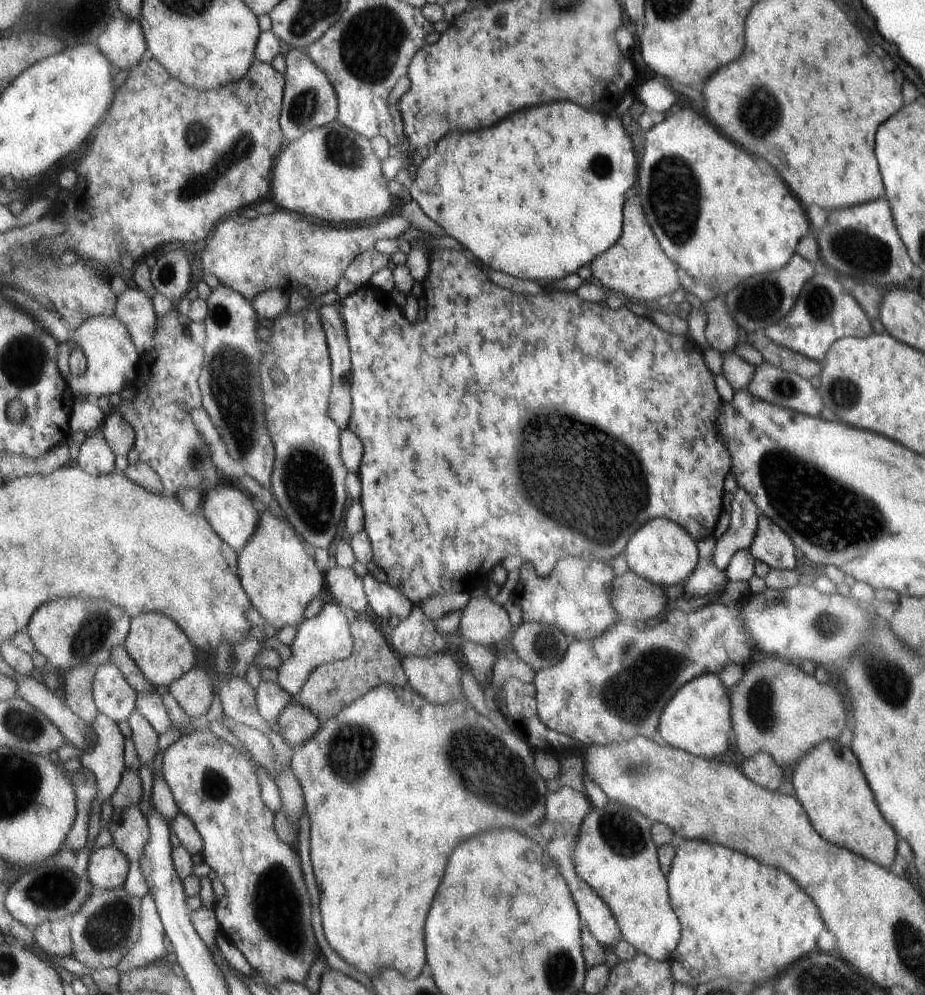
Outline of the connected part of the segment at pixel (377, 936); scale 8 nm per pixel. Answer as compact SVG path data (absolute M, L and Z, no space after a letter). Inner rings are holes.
M383 685L348 706L338 717L324 723L316 737L310 738L304 745L294 749L293 768L304 786L309 809L308 818L311 820L311 859L314 862L315 876L320 882L323 928L329 944L338 955L370 978L380 970L386 969L398 970L408 979L422 977L424 968L429 964L426 920L438 894L438 888L444 880L452 852L464 840L476 836L482 830L486 832L500 828L516 828L524 835L533 836L536 828L541 828L545 818L548 817L547 804L553 785L548 784L541 774L537 766L536 750L533 750L532 754L531 747L517 733L500 730L490 718L482 716L467 700L448 705L432 704L413 688ZM488 786L494 790L496 796L502 798L488 798Z

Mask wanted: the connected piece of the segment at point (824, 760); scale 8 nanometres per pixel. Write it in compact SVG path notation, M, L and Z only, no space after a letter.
M826 740L794 764L792 787L813 830L835 846L850 850L868 861L890 868L896 858L899 836L882 817L874 794L850 748Z

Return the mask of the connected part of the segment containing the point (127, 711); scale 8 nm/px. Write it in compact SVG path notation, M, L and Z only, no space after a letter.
M112 662L97 670L93 690L100 713L105 713L118 723L130 722L138 712L139 693Z

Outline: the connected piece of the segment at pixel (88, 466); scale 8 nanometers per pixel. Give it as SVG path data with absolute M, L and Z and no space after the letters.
M100 431L88 436L75 463L93 476L105 476L118 472L116 456L109 440Z

